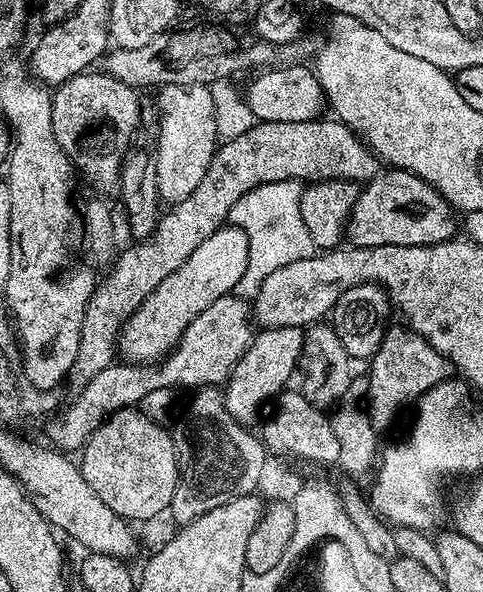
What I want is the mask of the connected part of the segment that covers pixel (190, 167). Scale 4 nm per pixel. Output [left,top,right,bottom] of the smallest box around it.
[153,85,218,205]

